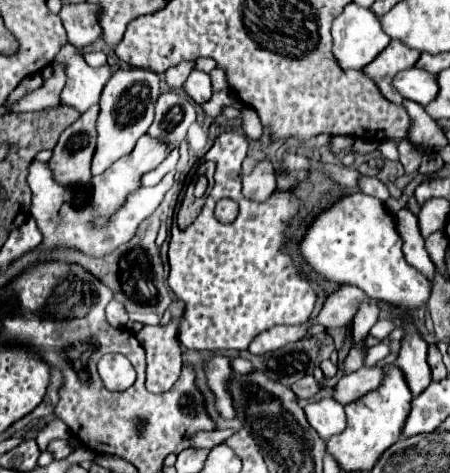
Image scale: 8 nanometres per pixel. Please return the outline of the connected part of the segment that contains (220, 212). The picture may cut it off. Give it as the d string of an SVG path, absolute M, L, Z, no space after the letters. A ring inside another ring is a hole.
M222 199L216 204L214 214L222 223L233 222L238 214L238 204L230 199Z

